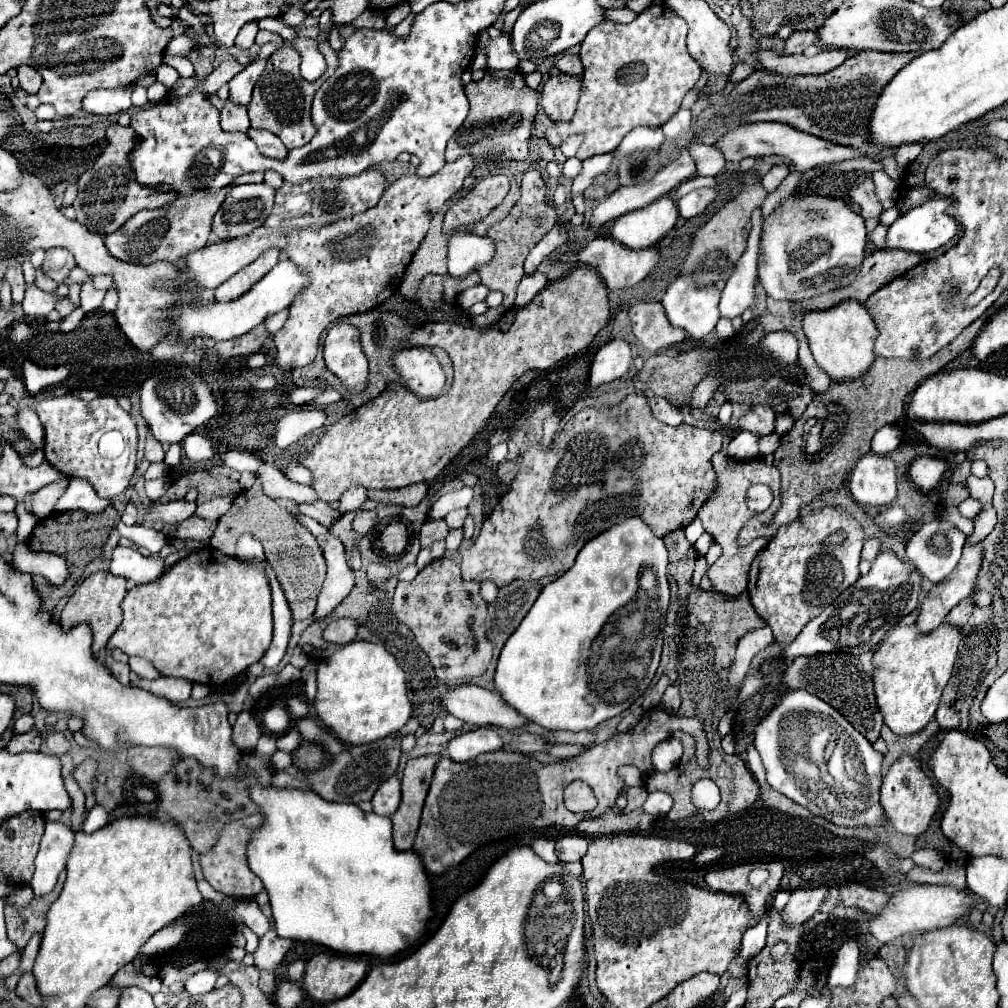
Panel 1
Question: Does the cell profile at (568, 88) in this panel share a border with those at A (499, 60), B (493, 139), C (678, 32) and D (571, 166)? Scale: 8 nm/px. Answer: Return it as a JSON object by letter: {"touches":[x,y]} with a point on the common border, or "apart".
{"A":"apart","B":{"touches":[538,100]},"C":{"touches":[576,105]},"D":"apart"}

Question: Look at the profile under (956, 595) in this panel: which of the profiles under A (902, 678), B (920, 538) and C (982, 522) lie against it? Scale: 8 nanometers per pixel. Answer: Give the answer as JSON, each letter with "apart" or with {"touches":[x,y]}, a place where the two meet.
{"A":{"touches":[928,631]},"B":{"touches":[954,567]},"C":{"touches":[974,542]}}

